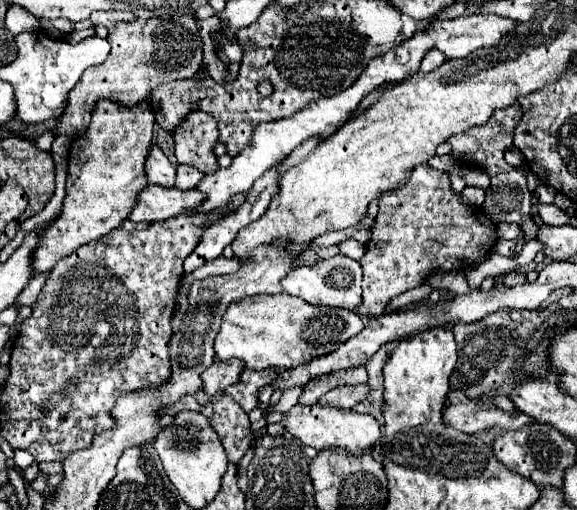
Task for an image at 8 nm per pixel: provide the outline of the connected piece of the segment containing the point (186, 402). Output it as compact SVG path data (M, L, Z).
M184 396L184 398L180 398L180 400L168 410L168 414L174 416L174 414L176 414L178 410L182 410L182 408L184 408L184 410L194 410L194 412L200 412L200 410L202 410L202 406L196 402L194 396Z

